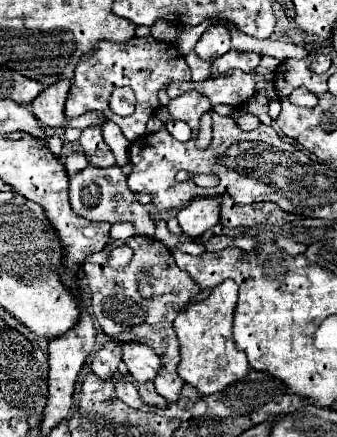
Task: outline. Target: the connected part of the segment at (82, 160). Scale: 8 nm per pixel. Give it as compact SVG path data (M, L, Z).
M71 151L71 153L65 157L65 167L67 167L67 173L69 173L69 175L79 173L81 169L85 169L85 165L87 165L87 157L83 155L83 151Z

